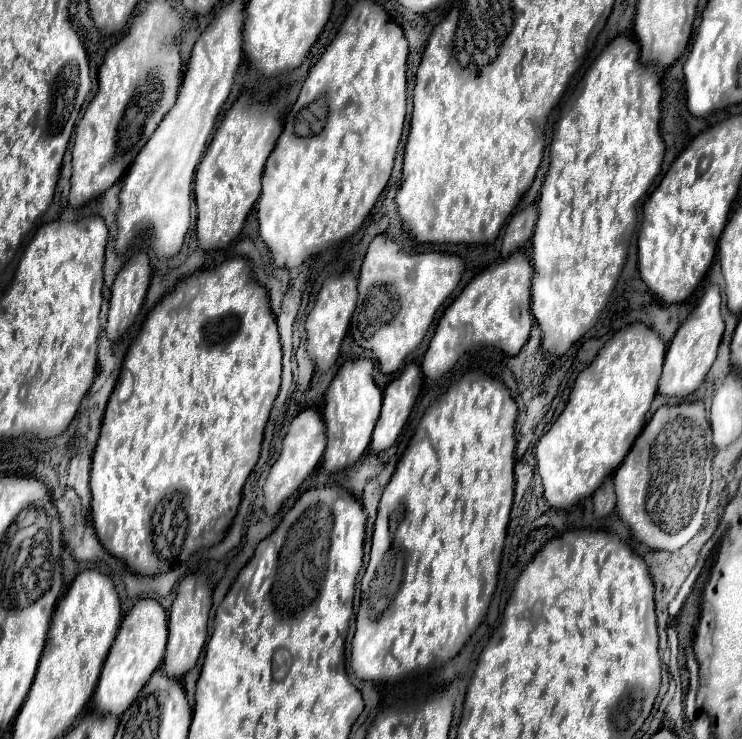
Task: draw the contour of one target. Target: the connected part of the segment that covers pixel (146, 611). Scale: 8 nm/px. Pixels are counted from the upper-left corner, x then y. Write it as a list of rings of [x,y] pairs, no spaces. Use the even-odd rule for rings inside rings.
[[[152,598],[138,600],[134,608],[126,614],[126,618],[122,620],[118,636],[104,662],[100,682],[92,698],[98,712],[122,716],[130,708],[130,704],[138,698],[140,690],[150,680],[154,670],[158,670],[158,666],[162,664],[166,640],[168,640],[166,610]]]

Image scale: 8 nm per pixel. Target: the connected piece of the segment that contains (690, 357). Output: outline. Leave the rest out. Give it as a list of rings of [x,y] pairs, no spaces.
[[[710,286],[704,292],[704,296],[700,298],[694,312],[678,328],[672,344],[668,346],[666,360],[664,360],[664,372],[662,372],[662,378],[658,384],[658,392],[664,396],[684,398],[684,396],[692,394],[694,390],[698,390],[700,384],[704,382],[710,366],[716,360],[722,332],[724,332],[724,320],[720,314],[720,290],[718,290],[718,286]]]

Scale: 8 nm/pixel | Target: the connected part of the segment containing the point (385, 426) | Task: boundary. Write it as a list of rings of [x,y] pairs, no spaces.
[[[408,364],[400,376],[396,376],[384,390],[384,404],[380,420],[374,428],[370,448],[374,452],[386,452],[400,436],[414,404],[420,394],[422,372],[418,364]]]

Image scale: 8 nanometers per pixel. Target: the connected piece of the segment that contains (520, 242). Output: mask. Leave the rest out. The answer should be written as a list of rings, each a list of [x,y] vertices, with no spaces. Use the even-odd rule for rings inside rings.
[[[528,206],[520,212],[516,212],[506,230],[504,230],[504,238],[502,238],[502,258],[508,258],[510,254],[514,254],[516,250],[520,250],[530,238],[532,238],[532,230],[534,230],[534,224],[536,224],[536,216],[538,216],[538,210],[536,206]]]

